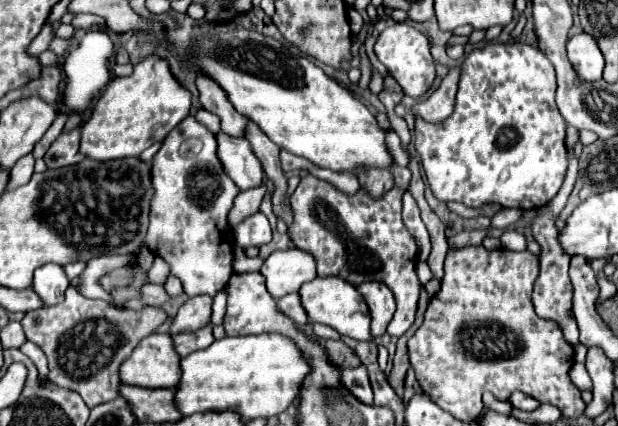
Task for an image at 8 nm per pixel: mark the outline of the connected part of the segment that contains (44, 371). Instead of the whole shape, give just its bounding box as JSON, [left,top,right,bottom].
[20,341,48,383]

